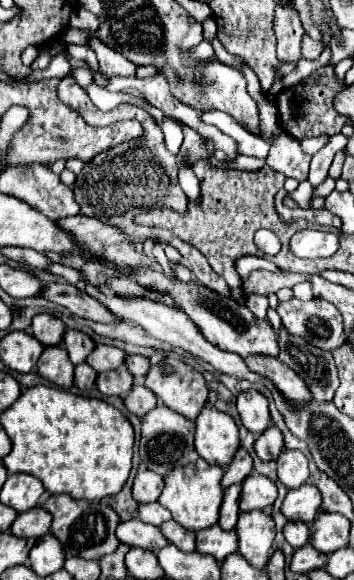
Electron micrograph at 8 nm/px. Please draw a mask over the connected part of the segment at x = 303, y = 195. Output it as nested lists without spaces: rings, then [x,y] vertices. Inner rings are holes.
[[[308,180],[300,182],[299,186],[293,192],[288,194],[289,197],[297,201],[300,208],[309,209],[309,202],[312,198],[313,187]]]

